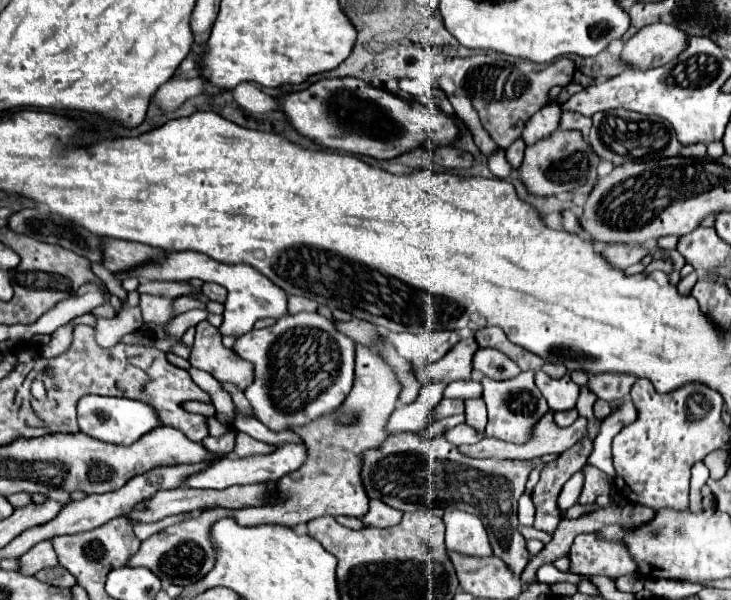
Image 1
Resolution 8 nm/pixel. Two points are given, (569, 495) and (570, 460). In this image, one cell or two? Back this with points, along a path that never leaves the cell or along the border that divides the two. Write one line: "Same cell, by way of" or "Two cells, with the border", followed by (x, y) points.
Two cells, with the border (562, 514), (557, 507), (558, 496), (564, 484), (574, 474), (581, 471)

